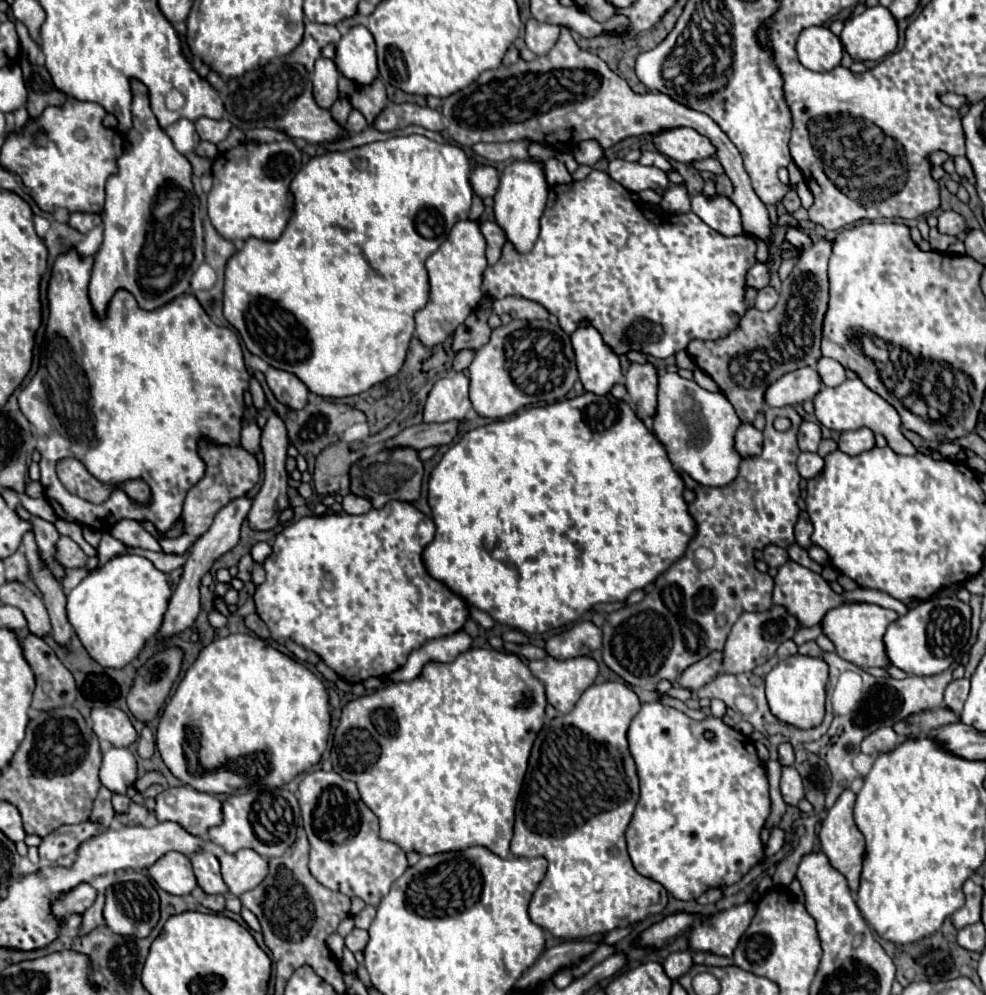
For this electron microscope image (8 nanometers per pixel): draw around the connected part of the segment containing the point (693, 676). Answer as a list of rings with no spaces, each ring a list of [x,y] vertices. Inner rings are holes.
[[[719,651],[703,657],[701,661],[697,661],[695,665],[691,665],[683,671],[683,675],[679,677],[679,685],[685,689],[691,689],[691,691],[701,689],[703,685],[707,685],[709,681],[713,681],[717,677],[717,673],[721,671],[721,663],[723,663],[723,653],[719,653]]]

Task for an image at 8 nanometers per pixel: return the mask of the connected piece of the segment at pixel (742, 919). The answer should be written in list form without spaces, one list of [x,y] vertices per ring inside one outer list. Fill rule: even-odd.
[[[753,903],[735,905],[727,911],[719,911],[691,927],[689,947],[693,951],[733,957],[737,941],[749,927],[753,915],[755,915]]]

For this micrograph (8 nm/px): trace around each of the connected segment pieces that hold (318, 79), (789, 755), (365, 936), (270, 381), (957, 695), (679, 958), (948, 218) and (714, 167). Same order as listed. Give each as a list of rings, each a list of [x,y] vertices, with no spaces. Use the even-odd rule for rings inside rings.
[[[319,57],[315,61],[315,73],[313,73],[313,95],[315,101],[325,109],[329,109],[339,99],[337,79],[339,79],[339,71],[335,63],[327,57]]]
[[[781,743],[779,745],[779,763],[781,765],[793,765],[795,755],[793,755],[793,747],[791,743]]]
[[[353,929],[347,937],[345,937],[345,945],[347,945],[347,949],[349,951],[363,951],[365,949],[365,945],[367,945],[367,941],[369,941],[369,933],[367,931],[363,931],[363,929]]]
[[[269,367],[265,371],[265,379],[275,397],[289,409],[303,409],[307,405],[309,389],[293,373]]]
[[[957,679],[947,685],[943,701],[953,713],[961,713],[965,699],[967,699],[967,693],[969,693],[969,679]]]
[[[689,951],[671,953],[671,955],[665,959],[665,963],[663,963],[663,969],[665,969],[665,973],[667,973],[671,979],[679,979],[679,977],[685,975],[691,967],[693,967],[693,961],[691,961],[691,953],[689,953]]]
[[[943,211],[939,215],[937,229],[939,229],[939,233],[945,233],[945,235],[959,235],[961,231],[965,231],[965,221],[955,211]]]
[[[712,157],[702,160],[702,161],[695,162],[693,164],[693,168],[695,168],[696,170],[700,172],[709,171],[715,175],[724,173],[724,169],[721,166],[721,164],[717,161],[717,159],[712,158]]]

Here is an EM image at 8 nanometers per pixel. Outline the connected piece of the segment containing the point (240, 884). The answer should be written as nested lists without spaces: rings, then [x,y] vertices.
[[[241,849],[233,855],[223,853],[219,855],[219,863],[227,889],[237,897],[255,889],[255,885],[259,885],[269,873],[267,859],[253,849]]]

